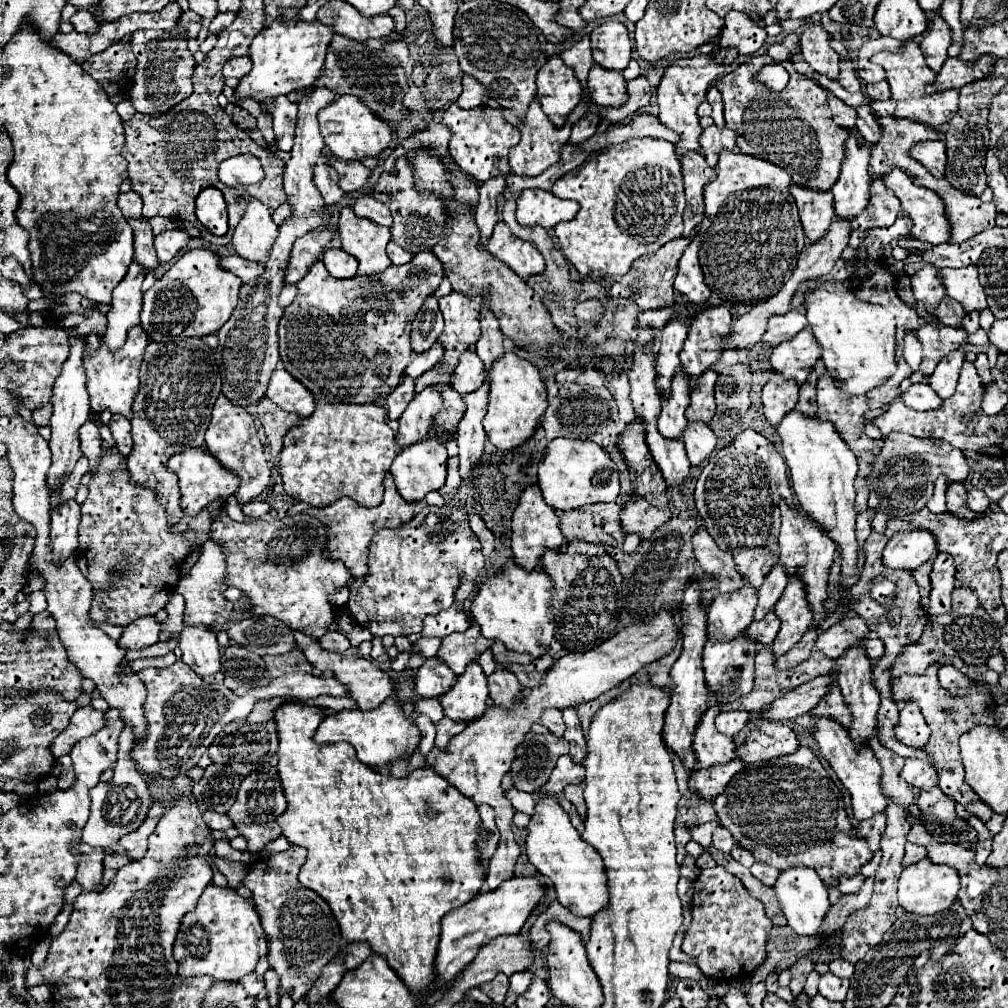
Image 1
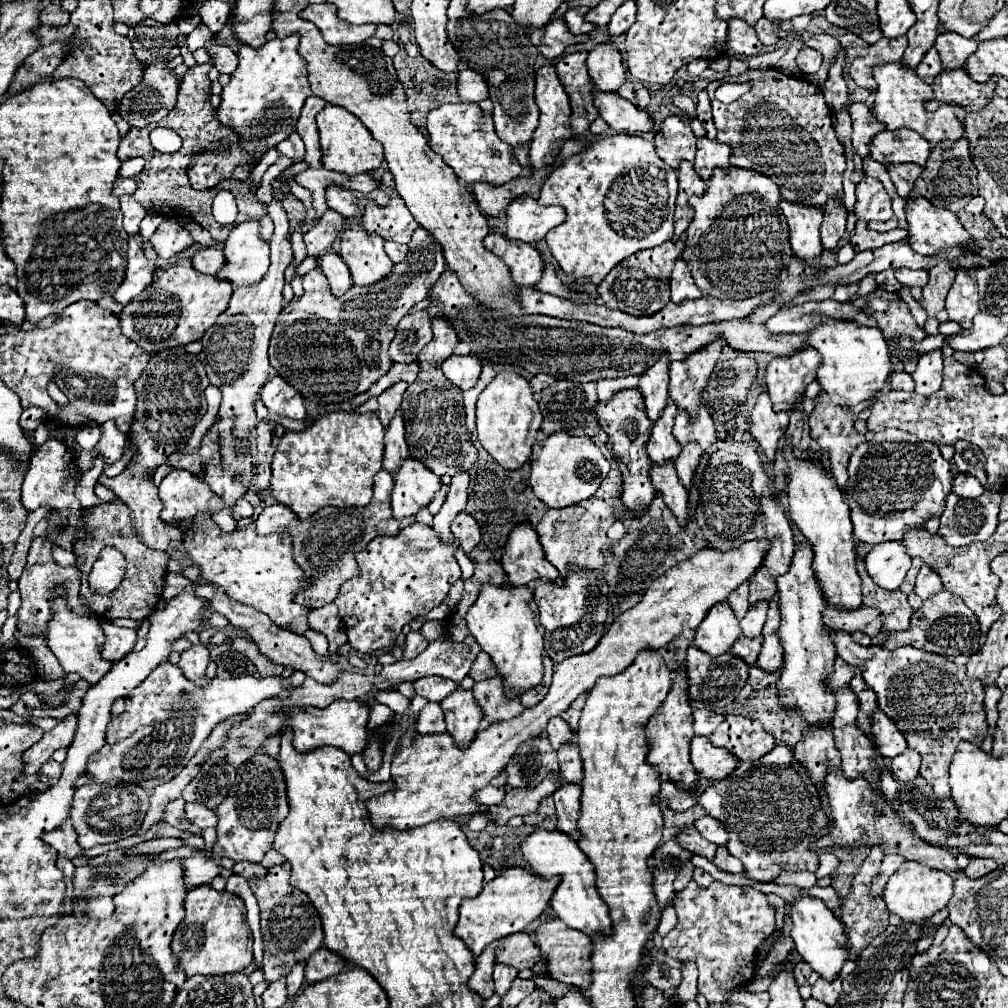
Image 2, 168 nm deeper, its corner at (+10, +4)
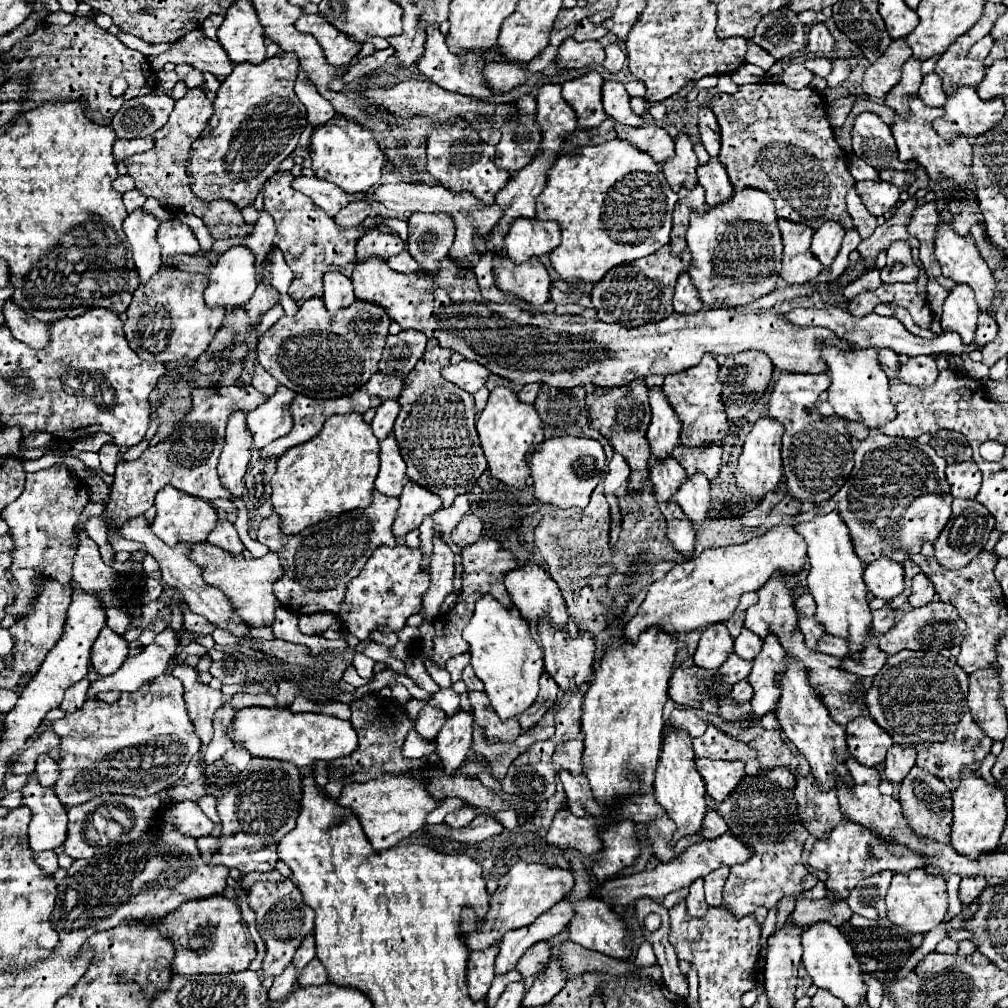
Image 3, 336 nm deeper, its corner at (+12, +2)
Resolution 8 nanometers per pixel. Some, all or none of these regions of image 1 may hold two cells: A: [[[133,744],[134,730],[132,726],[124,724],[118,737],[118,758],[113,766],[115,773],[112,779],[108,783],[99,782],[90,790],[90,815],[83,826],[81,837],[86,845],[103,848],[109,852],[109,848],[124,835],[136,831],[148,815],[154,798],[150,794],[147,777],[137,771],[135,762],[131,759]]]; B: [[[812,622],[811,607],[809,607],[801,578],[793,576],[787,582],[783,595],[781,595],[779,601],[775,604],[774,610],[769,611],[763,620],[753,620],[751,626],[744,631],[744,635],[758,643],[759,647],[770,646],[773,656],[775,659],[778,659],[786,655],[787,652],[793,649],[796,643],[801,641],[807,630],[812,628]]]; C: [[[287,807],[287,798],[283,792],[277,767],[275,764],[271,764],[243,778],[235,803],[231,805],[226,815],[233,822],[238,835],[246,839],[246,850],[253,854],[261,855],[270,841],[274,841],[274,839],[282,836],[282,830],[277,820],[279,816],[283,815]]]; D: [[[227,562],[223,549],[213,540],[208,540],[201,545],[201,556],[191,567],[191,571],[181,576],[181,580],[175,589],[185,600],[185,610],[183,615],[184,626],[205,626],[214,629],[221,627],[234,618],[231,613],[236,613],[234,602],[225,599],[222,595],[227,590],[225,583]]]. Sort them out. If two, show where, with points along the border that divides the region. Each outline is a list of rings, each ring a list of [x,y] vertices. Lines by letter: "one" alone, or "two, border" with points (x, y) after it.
A: one
B: two, border (774, 609), (779, 622), (779, 629), (770, 646)
C: one
D: one

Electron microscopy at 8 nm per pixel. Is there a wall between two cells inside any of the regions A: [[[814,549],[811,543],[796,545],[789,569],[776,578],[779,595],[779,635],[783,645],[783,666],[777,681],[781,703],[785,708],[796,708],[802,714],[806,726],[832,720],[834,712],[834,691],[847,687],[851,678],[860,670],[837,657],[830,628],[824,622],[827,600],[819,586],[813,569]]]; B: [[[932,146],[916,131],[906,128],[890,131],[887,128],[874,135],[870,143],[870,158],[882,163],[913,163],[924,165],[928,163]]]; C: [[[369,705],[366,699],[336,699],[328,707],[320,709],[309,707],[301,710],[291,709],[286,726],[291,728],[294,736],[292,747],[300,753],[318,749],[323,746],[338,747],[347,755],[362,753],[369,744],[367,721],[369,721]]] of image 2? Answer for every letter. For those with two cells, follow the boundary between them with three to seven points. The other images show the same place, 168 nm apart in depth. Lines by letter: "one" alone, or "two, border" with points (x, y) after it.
A: two, border (837, 657), (832, 663), (832, 669), (824, 683), (833, 692)
B: one
C: one

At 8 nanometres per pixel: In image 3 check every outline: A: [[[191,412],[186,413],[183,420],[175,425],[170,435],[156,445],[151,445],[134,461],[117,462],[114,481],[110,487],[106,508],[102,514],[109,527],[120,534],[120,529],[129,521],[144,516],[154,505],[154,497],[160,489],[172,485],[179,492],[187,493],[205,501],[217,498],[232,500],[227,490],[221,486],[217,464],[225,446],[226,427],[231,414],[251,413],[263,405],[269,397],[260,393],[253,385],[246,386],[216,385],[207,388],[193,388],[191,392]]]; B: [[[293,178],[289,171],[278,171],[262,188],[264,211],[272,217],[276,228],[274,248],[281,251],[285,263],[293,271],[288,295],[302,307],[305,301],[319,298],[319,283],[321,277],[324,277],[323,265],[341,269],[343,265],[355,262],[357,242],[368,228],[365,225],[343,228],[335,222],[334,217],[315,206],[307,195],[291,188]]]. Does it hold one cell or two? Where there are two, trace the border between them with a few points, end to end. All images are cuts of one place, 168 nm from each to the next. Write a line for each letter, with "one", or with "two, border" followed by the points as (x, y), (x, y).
A: one
B: one

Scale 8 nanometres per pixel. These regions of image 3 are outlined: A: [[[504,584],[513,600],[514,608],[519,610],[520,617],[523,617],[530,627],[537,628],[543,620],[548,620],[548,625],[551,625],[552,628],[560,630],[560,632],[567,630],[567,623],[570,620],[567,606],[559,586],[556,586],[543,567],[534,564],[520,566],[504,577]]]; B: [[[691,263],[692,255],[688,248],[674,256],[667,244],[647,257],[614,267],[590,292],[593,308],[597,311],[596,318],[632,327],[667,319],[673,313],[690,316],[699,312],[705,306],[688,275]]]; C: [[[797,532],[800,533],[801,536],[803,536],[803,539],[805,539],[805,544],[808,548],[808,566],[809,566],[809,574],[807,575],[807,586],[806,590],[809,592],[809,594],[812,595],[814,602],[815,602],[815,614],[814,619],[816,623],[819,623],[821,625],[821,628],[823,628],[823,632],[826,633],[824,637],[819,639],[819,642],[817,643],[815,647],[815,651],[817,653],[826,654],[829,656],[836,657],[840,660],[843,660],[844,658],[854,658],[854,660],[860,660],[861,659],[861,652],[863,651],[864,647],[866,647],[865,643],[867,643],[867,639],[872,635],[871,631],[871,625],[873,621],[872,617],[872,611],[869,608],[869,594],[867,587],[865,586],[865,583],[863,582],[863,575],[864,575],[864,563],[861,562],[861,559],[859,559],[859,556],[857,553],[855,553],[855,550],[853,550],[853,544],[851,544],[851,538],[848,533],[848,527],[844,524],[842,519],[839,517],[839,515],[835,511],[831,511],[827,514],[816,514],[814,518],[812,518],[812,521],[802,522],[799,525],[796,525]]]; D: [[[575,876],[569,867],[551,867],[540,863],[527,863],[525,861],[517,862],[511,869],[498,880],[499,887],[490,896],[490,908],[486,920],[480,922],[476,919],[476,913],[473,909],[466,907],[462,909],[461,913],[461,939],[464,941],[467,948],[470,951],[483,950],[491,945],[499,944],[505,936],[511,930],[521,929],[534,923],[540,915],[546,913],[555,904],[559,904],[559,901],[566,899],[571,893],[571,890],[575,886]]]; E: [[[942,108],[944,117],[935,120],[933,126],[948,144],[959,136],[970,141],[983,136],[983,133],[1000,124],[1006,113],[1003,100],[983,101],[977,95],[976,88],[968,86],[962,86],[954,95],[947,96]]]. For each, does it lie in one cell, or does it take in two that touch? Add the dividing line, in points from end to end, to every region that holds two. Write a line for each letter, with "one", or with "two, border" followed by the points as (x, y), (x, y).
A: one
B: two, border (687, 272), (683, 272), (677, 278), (673, 287), (671, 302), (674, 312)
C: two, border (826, 634), (840, 636), (847, 641), (845, 657)
D: one
E: one

